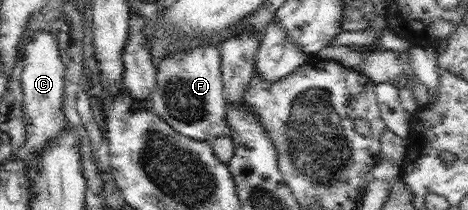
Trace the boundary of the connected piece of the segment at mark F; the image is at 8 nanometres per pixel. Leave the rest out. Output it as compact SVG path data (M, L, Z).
M198 45L189 50L173 51L159 62L156 86L149 107L173 130L195 140L209 141L229 136L228 102L224 96L221 68L221 46Z

